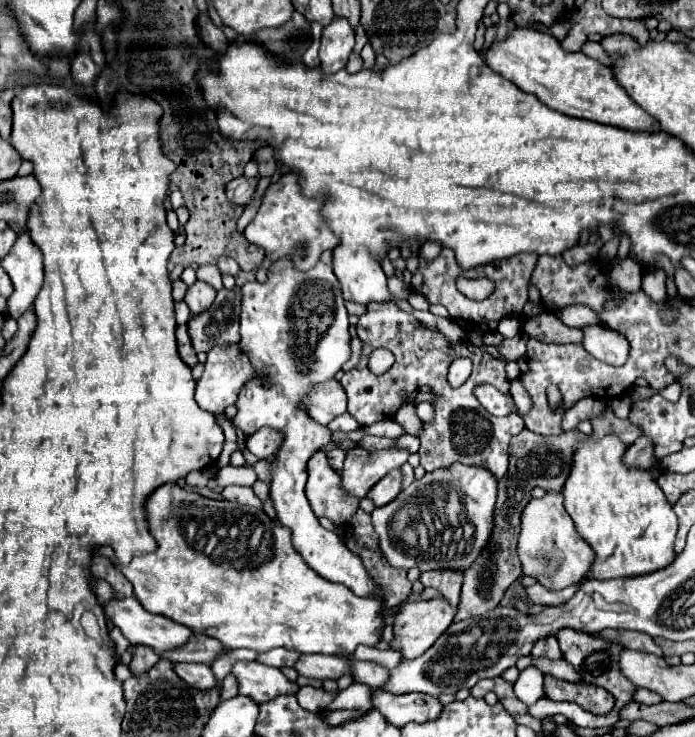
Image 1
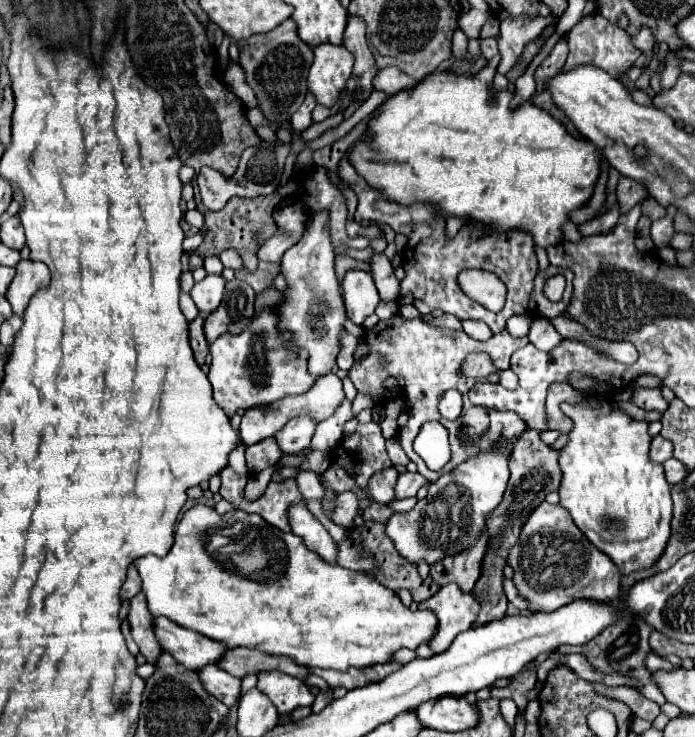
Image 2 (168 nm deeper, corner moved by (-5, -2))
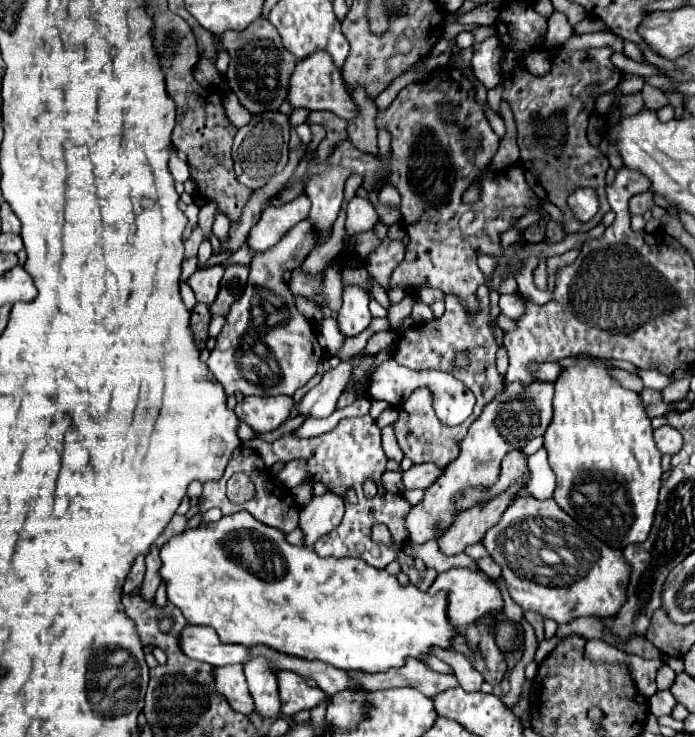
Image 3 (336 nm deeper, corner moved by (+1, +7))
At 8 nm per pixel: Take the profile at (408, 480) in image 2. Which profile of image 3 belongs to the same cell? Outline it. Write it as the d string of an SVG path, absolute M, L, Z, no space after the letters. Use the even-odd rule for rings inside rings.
M434 463L412 465L408 471L402 473L402 483L406 489L428 489L440 475L442 469L436 467Z

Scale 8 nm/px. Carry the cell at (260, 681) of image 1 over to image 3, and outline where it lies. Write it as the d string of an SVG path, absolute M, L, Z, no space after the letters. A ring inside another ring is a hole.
M292 671L278 673L278 687L282 699L282 715L296 715L302 709L314 709L326 699L326 693L318 687L310 687L304 677Z

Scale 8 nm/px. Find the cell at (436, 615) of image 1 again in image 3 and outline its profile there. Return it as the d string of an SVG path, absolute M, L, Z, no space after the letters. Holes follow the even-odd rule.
M450 569L436 577L428 592L435 594L438 591L448 591L448 619L454 627L464 629L466 625L476 623L480 617L500 613L504 607L502 593L492 577L488 577L484 571L472 571L472 569Z

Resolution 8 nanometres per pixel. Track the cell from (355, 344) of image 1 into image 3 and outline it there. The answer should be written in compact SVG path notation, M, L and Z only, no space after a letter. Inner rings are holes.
M326 315L326 317L322 319L320 329L318 329L318 339L320 339L320 345L322 345L330 355L336 355L336 351L342 347L344 335L340 333L334 317Z

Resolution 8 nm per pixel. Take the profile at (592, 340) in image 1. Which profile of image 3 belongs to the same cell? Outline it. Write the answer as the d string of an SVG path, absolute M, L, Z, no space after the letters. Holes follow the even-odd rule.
M500 295L500 309L504 315L508 313L512 319L516 319L516 315L520 315L524 309L524 299L520 295Z

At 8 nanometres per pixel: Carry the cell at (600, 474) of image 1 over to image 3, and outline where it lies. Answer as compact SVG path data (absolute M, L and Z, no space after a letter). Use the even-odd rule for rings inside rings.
M580 353L578 363L560 371L554 393L554 419L544 433L548 463L556 475L554 501L582 527L610 547L642 543L652 527L662 479L660 457L654 445L652 425L638 393L620 387L610 375L612 363L592 363L592 355Z

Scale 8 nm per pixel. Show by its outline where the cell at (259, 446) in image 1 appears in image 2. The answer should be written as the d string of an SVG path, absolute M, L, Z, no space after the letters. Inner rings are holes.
M300 416L300 418L290 420L282 430L278 430L278 434L274 434L274 440L282 452L292 454L310 444L314 428L316 428L314 420Z

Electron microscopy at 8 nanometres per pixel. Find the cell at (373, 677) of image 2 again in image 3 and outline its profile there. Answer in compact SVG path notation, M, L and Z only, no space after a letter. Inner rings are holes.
M408 659L404 667L390 669L384 673L348 673L352 679L360 681L364 691L378 691L378 689L392 689L392 687L414 687L426 697L434 697L446 689L458 685L454 675L442 675L428 669L418 659Z

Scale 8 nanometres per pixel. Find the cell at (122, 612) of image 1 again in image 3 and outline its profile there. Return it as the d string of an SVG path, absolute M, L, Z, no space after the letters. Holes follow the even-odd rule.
M200 625L186 627L180 637L180 647L190 659L204 661L212 667L224 667L234 663L244 665L250 661L248 647L220 643L212 627L200 627Z

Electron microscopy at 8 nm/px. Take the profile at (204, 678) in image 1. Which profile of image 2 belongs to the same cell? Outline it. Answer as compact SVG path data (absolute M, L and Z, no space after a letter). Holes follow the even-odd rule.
M206 664L206 668L198 670L204 688L222 700L226 706L232 706L240 694L240 678L228 674L226 670L218 668L216 664Z

